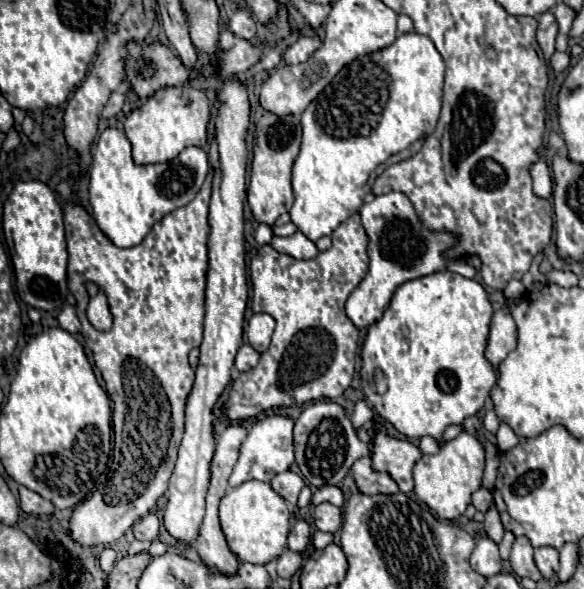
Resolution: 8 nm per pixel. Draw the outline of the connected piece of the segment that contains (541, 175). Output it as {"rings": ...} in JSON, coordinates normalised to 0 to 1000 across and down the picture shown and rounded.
{"rings":[[[925,270],[911,280],[911,304],[914,304],[918,331],[925,331],[925,334],[945,331],[945,304],[942,304],[942,290],[938,290],[932,270]]]}

